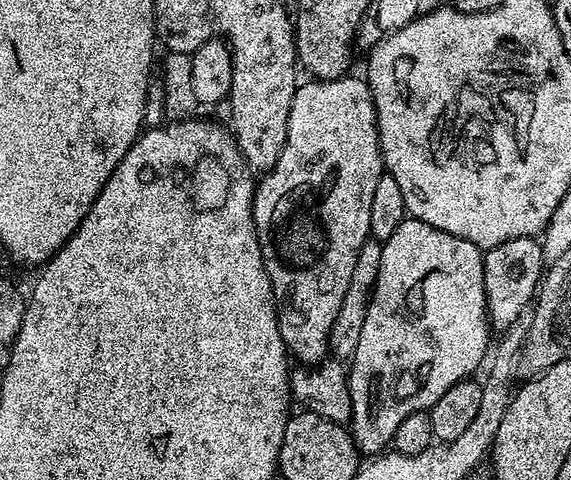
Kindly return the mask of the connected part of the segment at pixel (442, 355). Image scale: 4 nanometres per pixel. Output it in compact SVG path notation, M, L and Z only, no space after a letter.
M405 217L402 221L402 225L398 225L398 229L394 229L394 233L390 233L388 239L383 240L382 243L382 261L378 265L378 277L376 278L376 284L372 290L372 300L368 306L368 312L366 313L366 322L362 325L362 334L358 340L358 349L354 349L350 360L350 366L348 367L348 384L350 385L350 405L352 406L352 422L350 424L350 430L352 433L352 439L356 443L357 448L365 456L375 457L385 450L391 444L394 433L398 433L398 425L402 425L402 421L406 421L406 417L410 417L410 413L418 413L419 411L428 411L438 401L438 397L442 397L442 393L446 393L446 389L450 389L450 385L458 385L458 381L475 376L478 369L478 363L482 361L482 355L486 353L486 349L490 345L490 324L488 322L488 306L486 305L486 289L484 288L484 251L479 247L475 247L470 241L466 241L462 237L454 237L454 233L446 233L442 229L434 229L434 225L426 225L426 221L418 221L411 217Z

